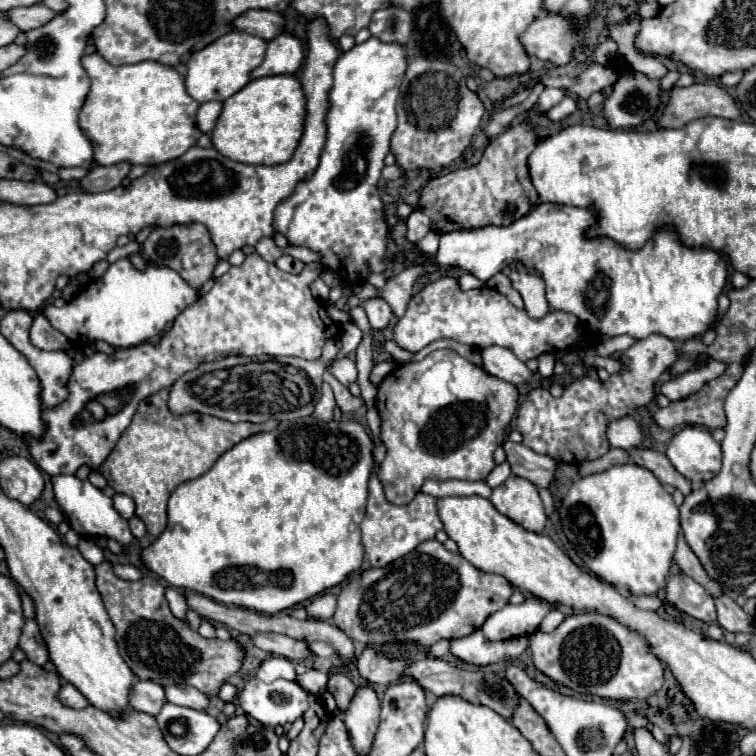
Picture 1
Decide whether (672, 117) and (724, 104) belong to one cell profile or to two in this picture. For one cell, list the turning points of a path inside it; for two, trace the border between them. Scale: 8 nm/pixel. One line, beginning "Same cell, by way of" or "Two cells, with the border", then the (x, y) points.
Same cell, by way of (698, 113)

